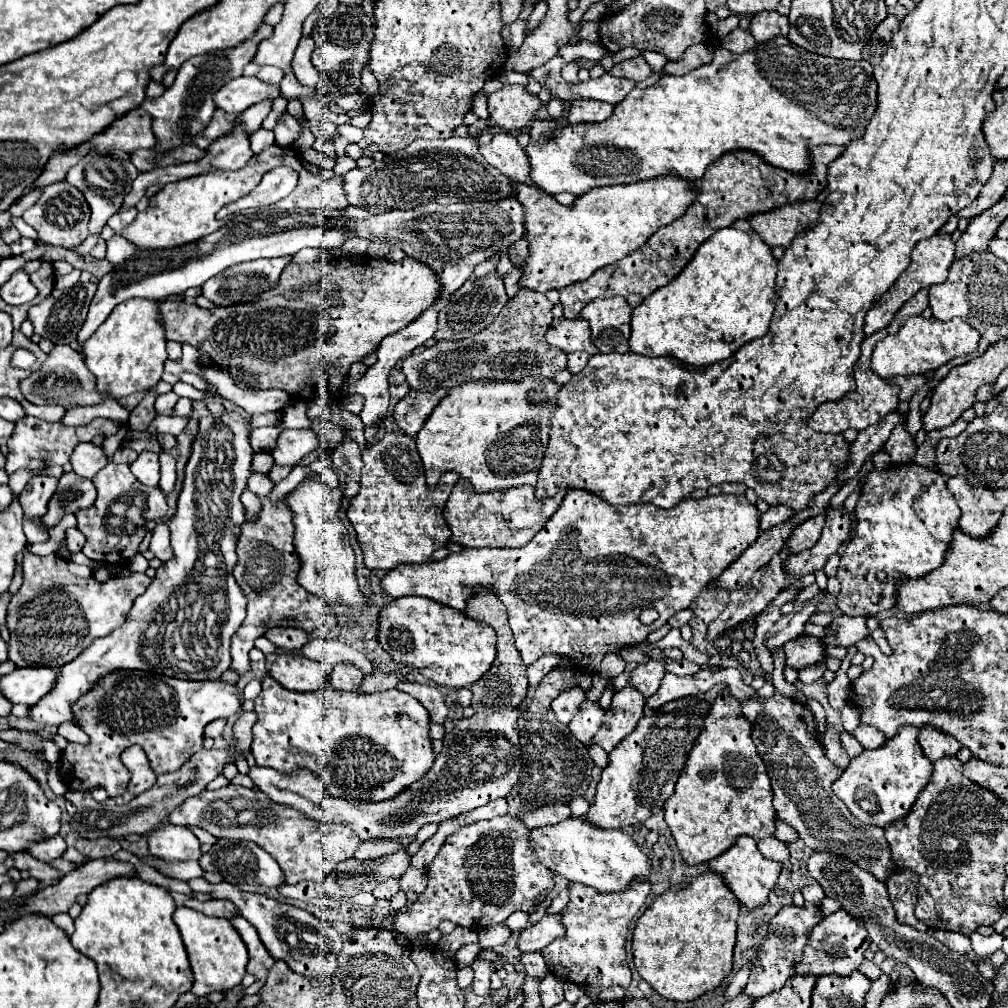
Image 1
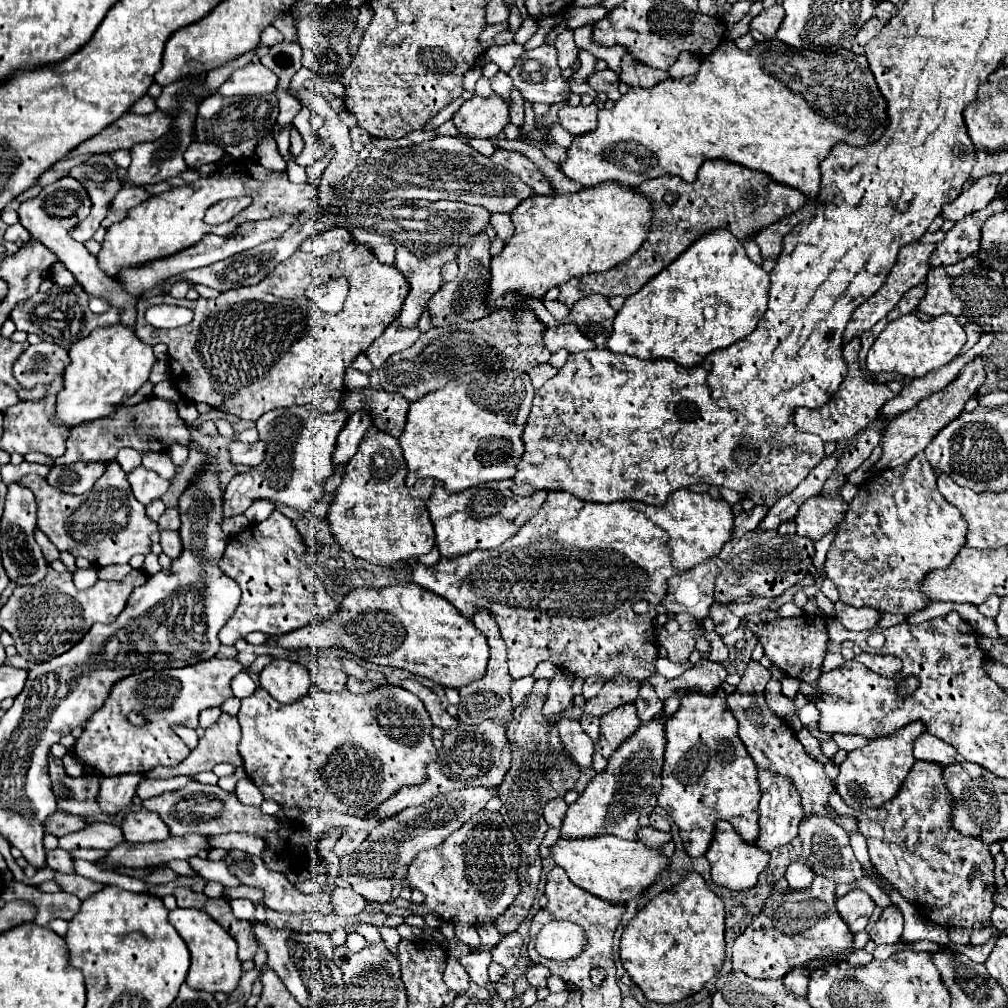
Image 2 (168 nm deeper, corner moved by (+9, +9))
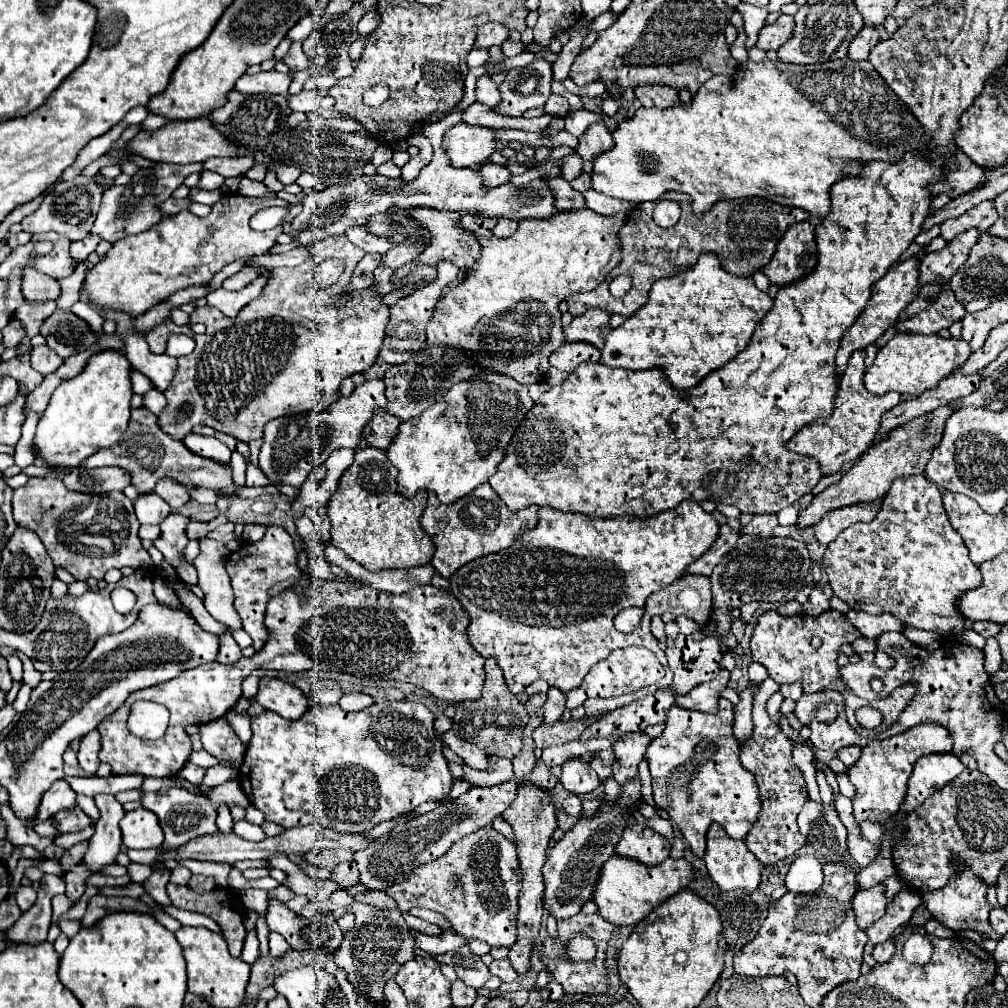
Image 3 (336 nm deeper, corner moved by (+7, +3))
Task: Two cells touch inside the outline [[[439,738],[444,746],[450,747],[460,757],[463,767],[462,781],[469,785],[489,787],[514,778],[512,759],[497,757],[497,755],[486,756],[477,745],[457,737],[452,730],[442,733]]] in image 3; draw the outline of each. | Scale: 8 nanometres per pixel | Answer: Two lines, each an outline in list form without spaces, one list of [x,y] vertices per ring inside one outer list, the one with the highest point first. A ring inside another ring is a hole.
[[[452,730],[442,733],[439,738],[444,746],[450,747],[460,757],[461,762],[465,762],[475,769],[485,770],[487,768],[488,756],[473,742],[464,741],[462,737],[457,737],[457,734]]]
[[[488,755],[488,766],[485,770],[475,769],[461,762],[463,779],[472,786],[489,787],[510,781],[514,778],[512,759]]]

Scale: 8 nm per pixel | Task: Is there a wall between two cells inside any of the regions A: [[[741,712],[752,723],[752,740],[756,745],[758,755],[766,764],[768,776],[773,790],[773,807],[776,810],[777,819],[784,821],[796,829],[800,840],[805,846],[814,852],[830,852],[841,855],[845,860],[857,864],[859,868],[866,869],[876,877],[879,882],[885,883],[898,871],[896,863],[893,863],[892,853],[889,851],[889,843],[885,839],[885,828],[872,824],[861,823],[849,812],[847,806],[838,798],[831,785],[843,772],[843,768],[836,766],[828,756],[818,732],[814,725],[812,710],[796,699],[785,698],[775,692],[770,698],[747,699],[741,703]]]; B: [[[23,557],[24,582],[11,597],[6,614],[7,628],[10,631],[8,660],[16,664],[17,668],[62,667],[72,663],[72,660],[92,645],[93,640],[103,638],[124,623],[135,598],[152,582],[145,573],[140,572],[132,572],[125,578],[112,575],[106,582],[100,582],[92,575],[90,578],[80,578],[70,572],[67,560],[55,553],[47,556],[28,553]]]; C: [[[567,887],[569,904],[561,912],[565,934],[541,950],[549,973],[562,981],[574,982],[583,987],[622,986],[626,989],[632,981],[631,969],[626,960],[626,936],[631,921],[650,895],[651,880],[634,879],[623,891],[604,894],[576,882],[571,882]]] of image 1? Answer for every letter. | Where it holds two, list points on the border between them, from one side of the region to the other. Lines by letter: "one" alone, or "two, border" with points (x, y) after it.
A: one
B: one
C: one

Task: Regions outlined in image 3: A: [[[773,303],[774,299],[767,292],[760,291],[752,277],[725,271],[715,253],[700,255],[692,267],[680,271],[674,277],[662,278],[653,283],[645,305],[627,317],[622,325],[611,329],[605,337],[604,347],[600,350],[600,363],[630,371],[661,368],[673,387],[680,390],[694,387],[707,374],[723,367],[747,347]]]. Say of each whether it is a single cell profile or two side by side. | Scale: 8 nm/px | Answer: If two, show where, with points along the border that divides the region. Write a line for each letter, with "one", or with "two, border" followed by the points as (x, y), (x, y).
A: one

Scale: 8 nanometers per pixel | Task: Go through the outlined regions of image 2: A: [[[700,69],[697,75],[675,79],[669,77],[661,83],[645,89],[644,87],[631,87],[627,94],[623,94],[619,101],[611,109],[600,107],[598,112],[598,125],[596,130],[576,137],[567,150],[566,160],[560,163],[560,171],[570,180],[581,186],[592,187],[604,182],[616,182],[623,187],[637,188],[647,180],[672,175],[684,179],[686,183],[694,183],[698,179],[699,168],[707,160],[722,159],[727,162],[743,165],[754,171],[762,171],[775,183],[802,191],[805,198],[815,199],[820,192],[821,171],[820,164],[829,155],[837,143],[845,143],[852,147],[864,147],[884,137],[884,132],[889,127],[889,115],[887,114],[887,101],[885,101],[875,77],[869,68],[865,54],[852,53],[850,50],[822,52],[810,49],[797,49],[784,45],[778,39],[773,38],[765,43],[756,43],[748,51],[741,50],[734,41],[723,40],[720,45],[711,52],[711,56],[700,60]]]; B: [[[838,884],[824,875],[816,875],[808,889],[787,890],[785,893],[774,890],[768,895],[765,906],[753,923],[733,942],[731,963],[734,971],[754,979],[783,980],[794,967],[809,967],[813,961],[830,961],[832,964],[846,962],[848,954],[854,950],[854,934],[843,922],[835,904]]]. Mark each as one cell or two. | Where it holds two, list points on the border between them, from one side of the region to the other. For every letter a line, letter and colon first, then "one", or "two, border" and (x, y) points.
A: one
B: one

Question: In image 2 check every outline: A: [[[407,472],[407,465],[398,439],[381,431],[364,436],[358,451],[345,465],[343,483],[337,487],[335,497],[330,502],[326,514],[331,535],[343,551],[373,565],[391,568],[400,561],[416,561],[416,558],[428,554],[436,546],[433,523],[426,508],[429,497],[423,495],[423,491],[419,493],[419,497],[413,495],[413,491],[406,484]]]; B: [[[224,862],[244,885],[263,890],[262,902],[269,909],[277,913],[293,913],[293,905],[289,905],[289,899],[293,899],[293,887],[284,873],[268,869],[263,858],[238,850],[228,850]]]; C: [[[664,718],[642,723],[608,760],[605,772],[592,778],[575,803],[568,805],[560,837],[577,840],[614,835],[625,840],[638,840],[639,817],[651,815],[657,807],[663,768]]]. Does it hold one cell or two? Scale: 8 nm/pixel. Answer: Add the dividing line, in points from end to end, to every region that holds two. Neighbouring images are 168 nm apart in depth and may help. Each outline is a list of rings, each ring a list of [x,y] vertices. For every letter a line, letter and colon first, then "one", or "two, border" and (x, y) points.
A: one
B: one
C: one

